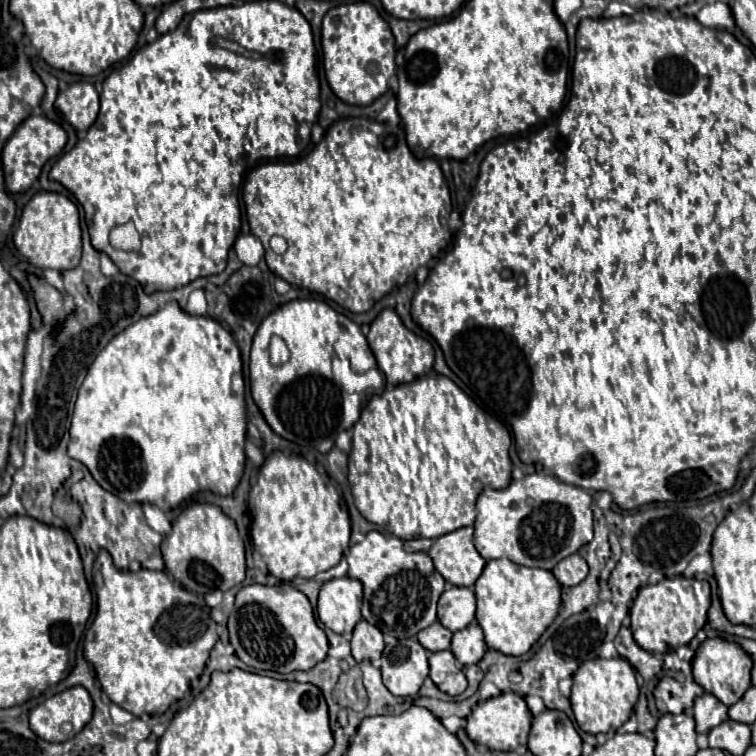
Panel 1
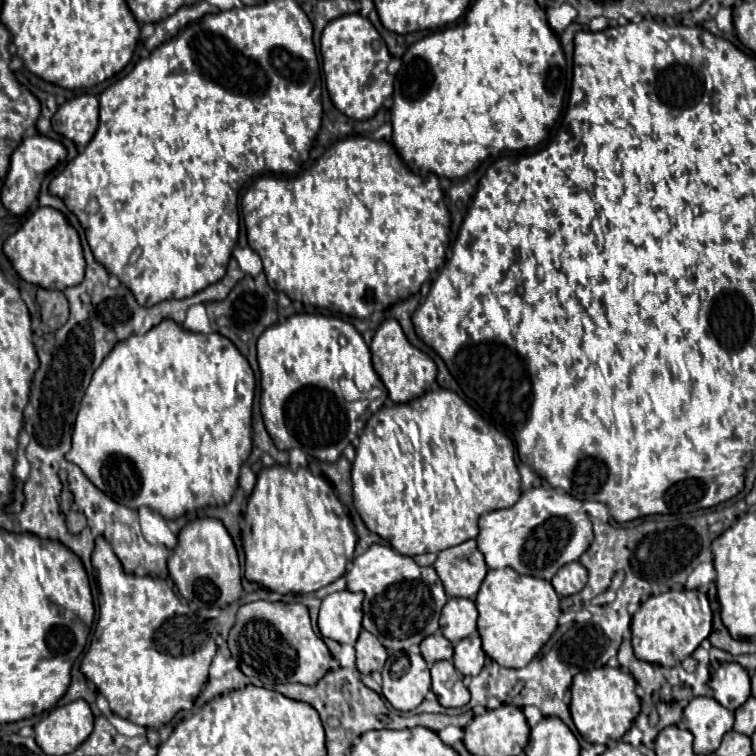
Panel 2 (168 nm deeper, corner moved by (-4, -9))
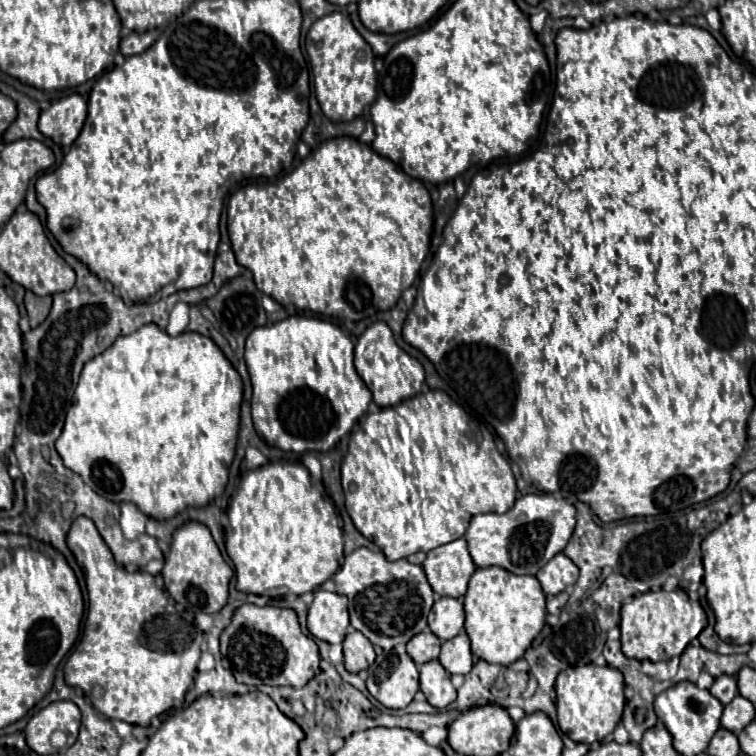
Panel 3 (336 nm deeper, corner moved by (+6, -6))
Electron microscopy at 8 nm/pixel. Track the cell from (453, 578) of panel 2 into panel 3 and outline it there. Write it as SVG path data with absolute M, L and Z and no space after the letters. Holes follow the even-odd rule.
M456 539L428 551L422 567L434 593L446 597L462 597L476 571L466 539Z

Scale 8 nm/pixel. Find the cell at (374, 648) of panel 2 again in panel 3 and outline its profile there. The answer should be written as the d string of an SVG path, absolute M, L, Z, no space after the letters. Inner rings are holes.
M350 631L344 639L344 665L350 673L358 673L360 669L368 669L374 663L374 647L372 643L360 633Z

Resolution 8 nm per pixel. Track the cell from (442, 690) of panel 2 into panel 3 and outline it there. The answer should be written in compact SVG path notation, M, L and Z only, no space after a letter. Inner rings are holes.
M428 661L420 667L420 691L426 695L432 707L446 707L456 699L456 689L450 683L450 673L440 665L440 661Z

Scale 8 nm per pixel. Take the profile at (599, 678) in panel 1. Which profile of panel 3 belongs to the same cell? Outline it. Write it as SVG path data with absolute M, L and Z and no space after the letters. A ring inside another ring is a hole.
M594 663L570 667L556 679L556 707L560 729L578 743L594 743L604 739L618 725L624 711L624 677L614 667L598 667Z

